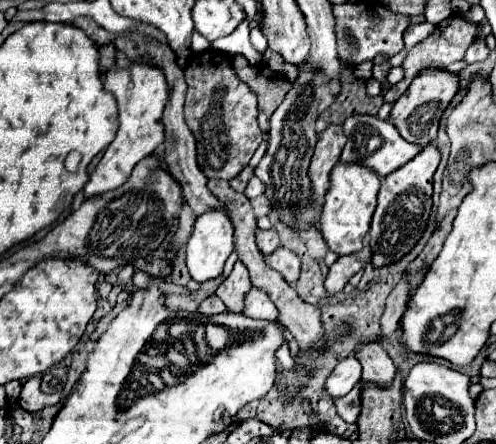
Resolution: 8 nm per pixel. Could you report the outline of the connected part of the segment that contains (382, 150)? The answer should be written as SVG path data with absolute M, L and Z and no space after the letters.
M353 115L343 123L343 129L345 129L343 133L347 137L347 143L343 147L341 161L365 165L375 173L379 173L381 177L389 175L391 171L397 171L399 167L403 167L403 163L411 161L421 151L419 145L411 145L405 139L401 139L401 135L397 133L391 121L383 121L375 115Z

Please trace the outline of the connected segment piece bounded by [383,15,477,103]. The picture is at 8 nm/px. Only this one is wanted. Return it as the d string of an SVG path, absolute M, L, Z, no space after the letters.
M451 15L451 17L447 17L445 21L441 21L441 23L437 25L437 29L435 29L425 41L417 43L417 45L407 53L407 57L405 57L405 61L403 61L405 77L403 77L403 81L399 81L399 83L395 83L395 85L389 87L389 91L387 91L385 97L383 97L385 103L393 103L395 99L399 99L399 97L407 91L409 83L413 81L413 77L421 71L421 67L425 67L425 65L429 65L429 63L433 63L433 61L439 61L439 63L449 65L449 63L453 63L453 61L463 59L467 47L475 41L475 31L477 31L477 25L475 25L475 23L467 23L467 21L461 19L459 15L457 15L457 17Z

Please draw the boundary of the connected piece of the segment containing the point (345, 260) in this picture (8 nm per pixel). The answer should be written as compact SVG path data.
M363 247L359 253L351 253L351 255L345 255L345 257L339 257L331 269L329 269L329 275L325 279L325 291L329 295L335 295L339 293L347 283L349 279L371 259L371 249L369 247Z

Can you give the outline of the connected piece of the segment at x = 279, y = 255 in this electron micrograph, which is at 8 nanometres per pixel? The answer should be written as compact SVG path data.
M279 247L275 253L271 253L271 255L265 257L265 263L267 263L271 269L275 269L277 273L281 273L287 283L291 283L291 285L297 283L301 265L299 265L299 257L297 257L295 253L291 253L289 249Z

